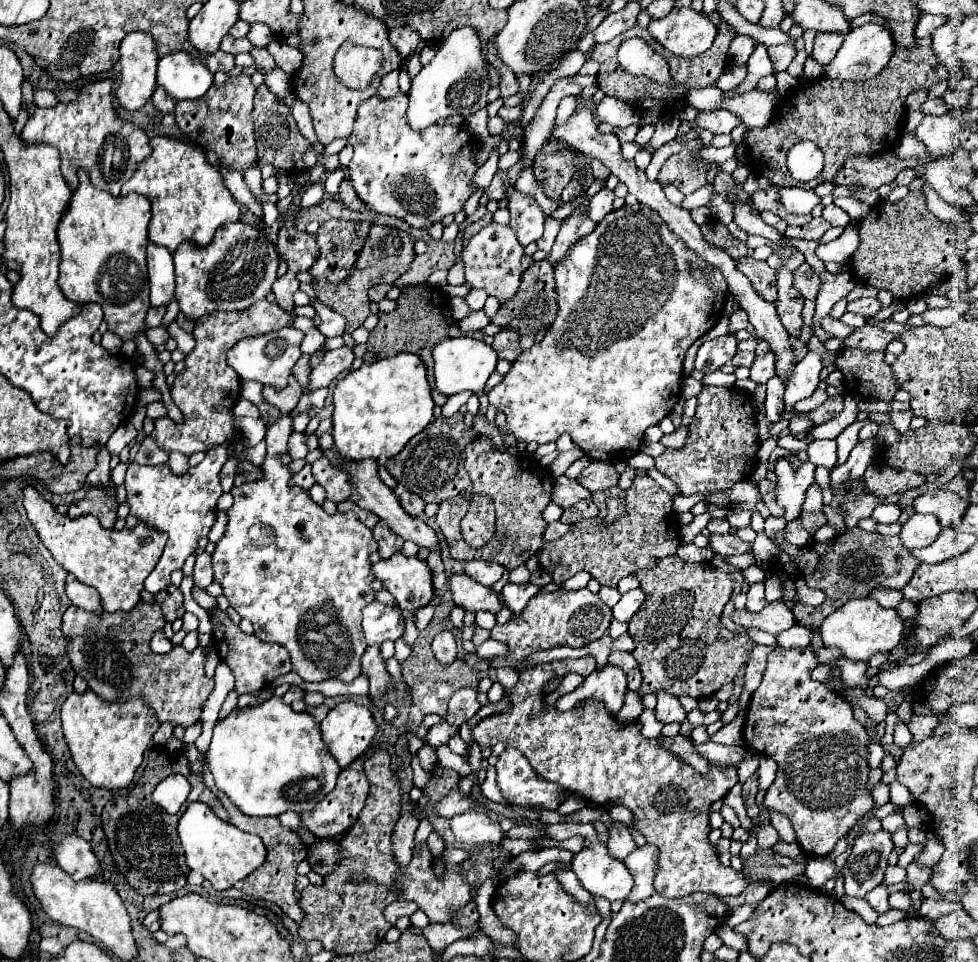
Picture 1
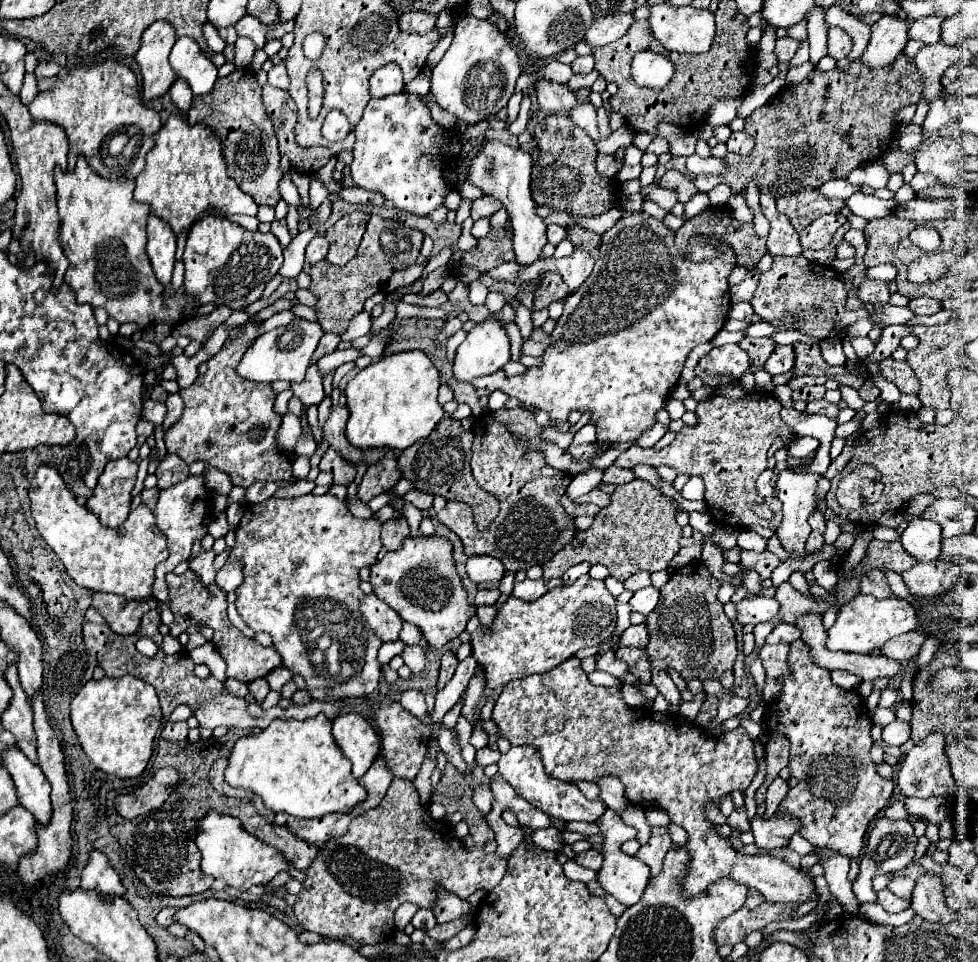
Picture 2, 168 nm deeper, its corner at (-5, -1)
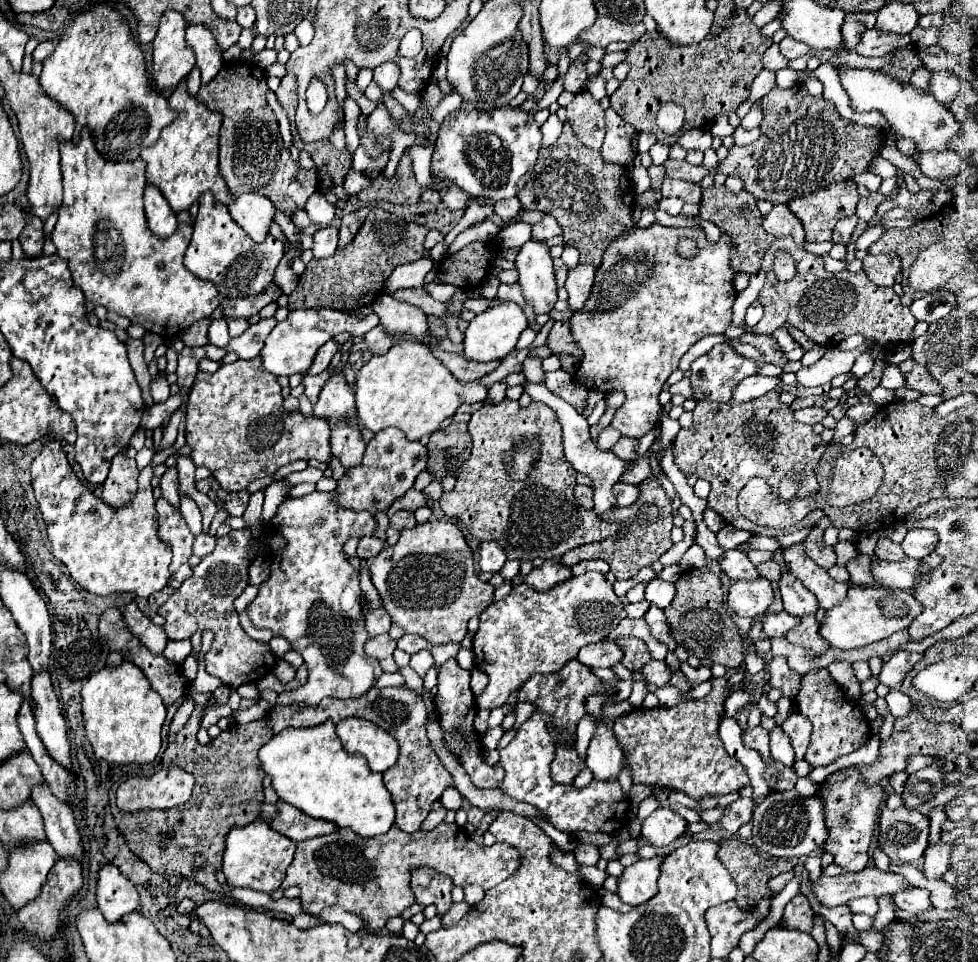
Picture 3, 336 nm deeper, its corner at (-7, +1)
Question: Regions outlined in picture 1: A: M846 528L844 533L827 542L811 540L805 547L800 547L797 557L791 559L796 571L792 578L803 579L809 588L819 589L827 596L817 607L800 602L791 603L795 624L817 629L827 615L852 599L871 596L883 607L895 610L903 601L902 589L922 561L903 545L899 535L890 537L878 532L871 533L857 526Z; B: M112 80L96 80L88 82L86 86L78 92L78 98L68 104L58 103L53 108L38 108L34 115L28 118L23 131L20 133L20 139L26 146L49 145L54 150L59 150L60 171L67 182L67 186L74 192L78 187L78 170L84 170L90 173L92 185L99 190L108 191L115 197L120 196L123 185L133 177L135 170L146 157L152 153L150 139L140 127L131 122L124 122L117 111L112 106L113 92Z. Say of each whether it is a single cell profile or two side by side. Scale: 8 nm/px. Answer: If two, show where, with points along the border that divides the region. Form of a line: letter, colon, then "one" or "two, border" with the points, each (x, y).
A: two, border (901, 590), (877, 587), (870, 595)
B: one

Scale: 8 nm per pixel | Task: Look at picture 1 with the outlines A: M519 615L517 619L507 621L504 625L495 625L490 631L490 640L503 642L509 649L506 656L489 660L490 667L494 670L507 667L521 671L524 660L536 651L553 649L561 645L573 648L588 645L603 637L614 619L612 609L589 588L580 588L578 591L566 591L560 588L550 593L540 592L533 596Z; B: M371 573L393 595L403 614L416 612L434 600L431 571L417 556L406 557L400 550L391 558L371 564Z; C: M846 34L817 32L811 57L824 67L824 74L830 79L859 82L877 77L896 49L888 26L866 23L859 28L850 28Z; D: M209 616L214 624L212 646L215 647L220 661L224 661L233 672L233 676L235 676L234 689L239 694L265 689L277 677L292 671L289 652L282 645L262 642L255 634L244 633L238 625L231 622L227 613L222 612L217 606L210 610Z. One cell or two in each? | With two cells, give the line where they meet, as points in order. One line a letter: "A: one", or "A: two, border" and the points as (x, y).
A: one
B: one
C: two, border (845, 36), (838, 51), (824, 68)
D: one

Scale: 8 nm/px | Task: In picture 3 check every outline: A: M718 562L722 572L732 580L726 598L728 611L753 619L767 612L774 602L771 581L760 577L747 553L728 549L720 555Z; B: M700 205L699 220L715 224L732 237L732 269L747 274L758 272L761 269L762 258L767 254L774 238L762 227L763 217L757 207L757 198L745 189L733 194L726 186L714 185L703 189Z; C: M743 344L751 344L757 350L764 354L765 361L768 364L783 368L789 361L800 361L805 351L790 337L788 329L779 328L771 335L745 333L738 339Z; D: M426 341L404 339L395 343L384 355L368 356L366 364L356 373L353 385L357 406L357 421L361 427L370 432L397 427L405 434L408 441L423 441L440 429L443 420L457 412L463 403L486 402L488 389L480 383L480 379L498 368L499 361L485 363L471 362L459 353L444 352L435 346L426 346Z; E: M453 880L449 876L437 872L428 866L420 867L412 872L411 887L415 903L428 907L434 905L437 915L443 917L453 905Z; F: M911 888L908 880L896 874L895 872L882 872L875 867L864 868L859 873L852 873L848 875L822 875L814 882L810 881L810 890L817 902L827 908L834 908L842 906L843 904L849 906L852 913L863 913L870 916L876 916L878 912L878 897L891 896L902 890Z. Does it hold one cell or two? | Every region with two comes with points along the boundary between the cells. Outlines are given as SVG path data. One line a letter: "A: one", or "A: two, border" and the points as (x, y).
A: two, border (760, 577), (751, 581), (732, 581)
B: one
C: two, border (770, 335), (777, 341), (787, 359)
D: two, border (432, 346), (432, 353), (454, 377), (463, 382), (475, 379), (479, 381)
E: one
F: two, border (877, 898), (869, 894), (852, 898), (846, 904)

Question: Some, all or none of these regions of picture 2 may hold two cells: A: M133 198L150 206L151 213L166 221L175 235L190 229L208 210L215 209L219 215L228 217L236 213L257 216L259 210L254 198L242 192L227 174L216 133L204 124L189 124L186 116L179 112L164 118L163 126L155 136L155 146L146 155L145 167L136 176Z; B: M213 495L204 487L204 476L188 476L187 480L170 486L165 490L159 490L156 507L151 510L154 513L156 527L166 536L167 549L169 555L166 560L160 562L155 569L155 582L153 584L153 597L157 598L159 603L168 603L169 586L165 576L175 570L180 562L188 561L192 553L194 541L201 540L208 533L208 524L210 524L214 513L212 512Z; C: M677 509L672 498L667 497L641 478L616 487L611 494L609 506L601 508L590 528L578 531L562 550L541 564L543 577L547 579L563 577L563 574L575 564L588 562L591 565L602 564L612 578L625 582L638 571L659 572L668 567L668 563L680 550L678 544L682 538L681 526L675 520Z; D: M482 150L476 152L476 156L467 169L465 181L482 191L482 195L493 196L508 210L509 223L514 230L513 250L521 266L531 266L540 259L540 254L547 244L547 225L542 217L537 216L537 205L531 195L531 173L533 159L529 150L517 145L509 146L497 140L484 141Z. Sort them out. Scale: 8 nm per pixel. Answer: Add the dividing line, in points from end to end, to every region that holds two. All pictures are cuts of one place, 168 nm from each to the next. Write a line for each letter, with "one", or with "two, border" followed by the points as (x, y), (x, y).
A: one
B: one
C: one
D: one

